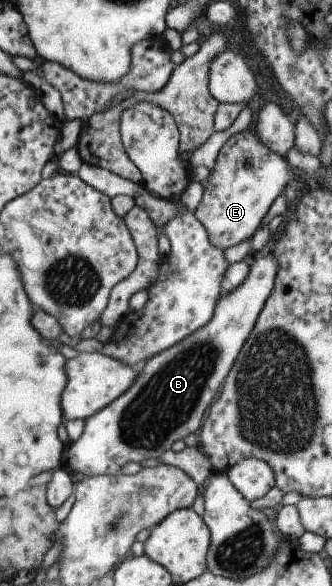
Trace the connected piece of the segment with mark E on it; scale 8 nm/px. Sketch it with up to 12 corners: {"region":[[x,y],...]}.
{"region":[[250,125],[224,141],[193,214],[210,245],[251,237],[285,185]]}

